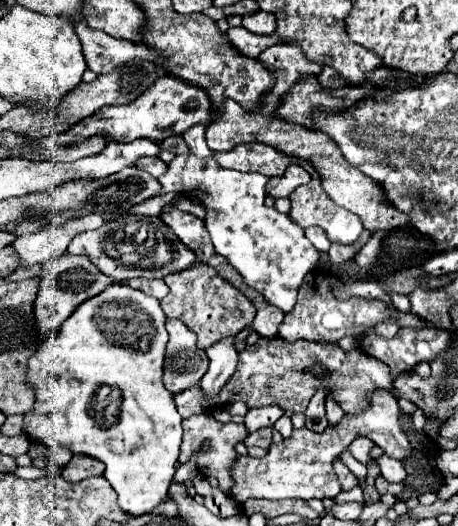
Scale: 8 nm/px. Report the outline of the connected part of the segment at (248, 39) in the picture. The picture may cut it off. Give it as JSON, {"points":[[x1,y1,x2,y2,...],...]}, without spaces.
{"points":[[230,28,226,32,226,36,230,38,230,42,238,48,238,52,250,56,250,58,258,58,262,54,262,50,268,50,270,46,276,44,286,44,288,40,280,34,270,34,270,36,258,36,248,32,246,28]]}

